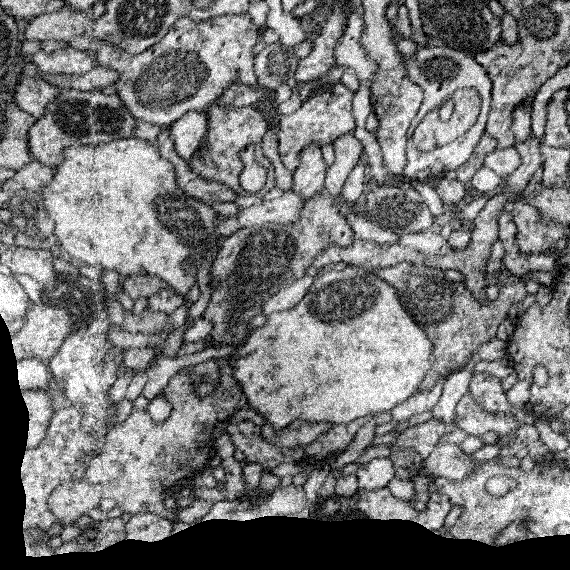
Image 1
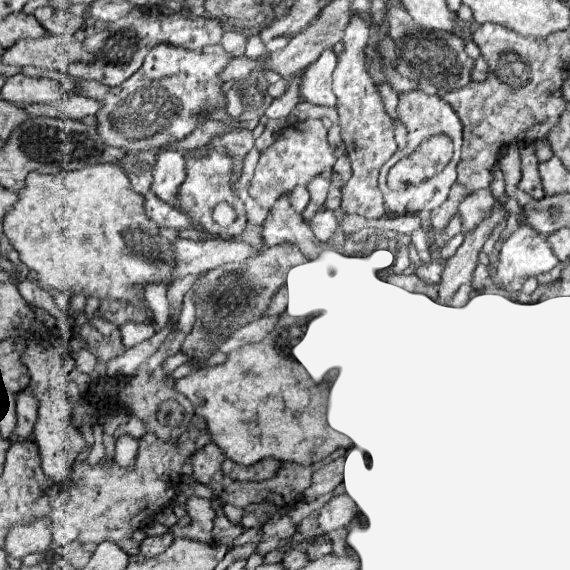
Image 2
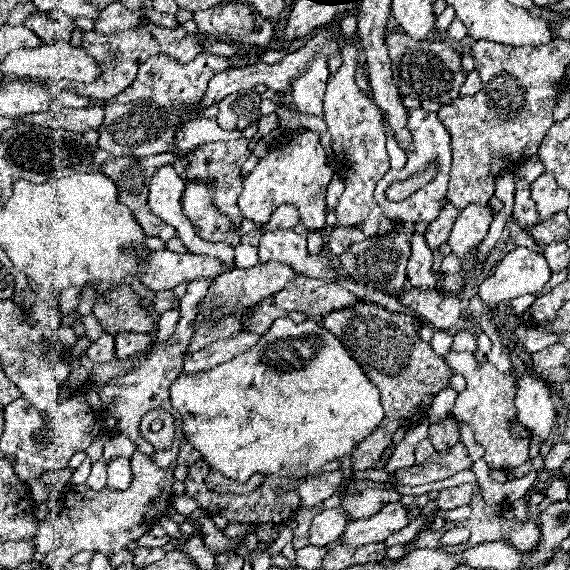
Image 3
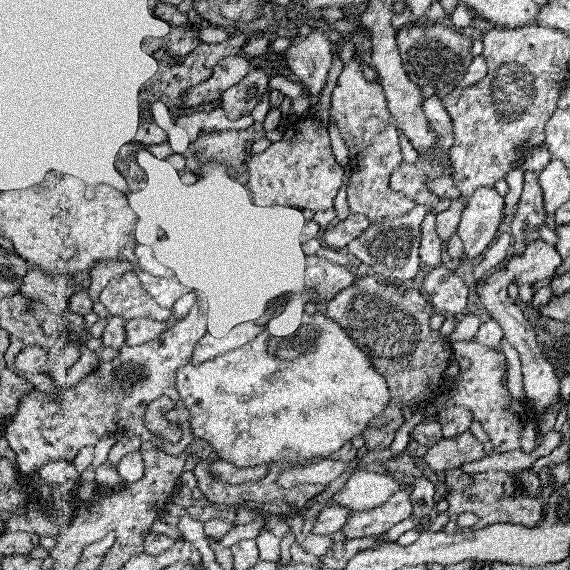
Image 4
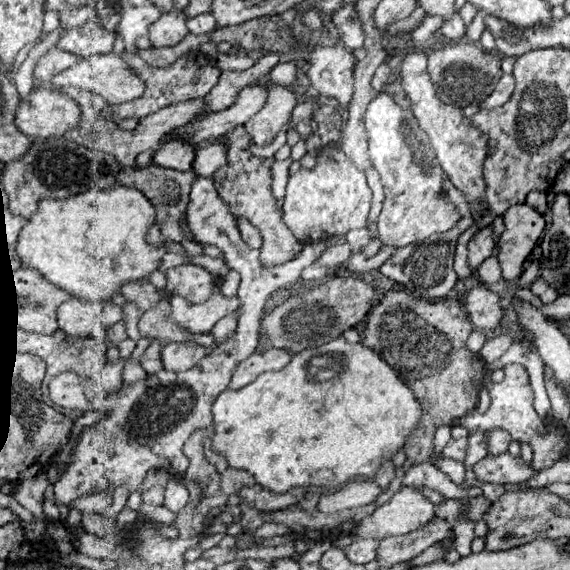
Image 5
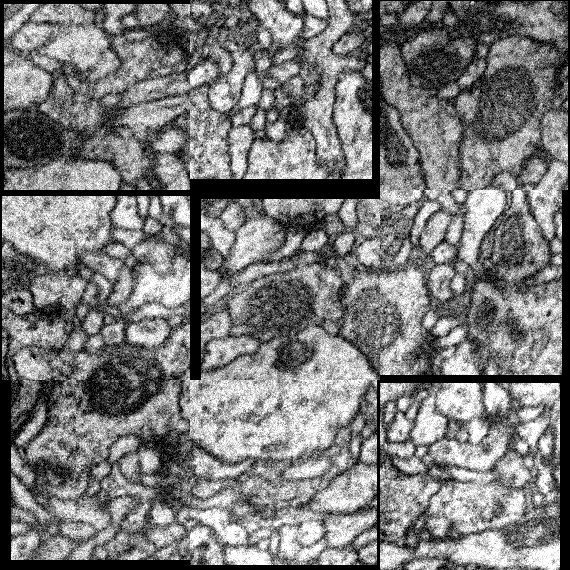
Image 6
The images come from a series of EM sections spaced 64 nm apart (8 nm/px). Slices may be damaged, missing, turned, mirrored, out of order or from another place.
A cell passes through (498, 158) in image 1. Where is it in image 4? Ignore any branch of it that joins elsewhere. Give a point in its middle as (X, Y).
(484, 212)

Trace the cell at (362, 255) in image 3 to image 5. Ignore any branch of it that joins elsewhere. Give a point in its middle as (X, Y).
(427, 268)

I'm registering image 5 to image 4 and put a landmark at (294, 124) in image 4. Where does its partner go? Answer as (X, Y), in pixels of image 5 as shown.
(324, 147)

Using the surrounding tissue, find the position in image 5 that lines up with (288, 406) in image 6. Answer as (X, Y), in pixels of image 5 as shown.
(331, 435)

